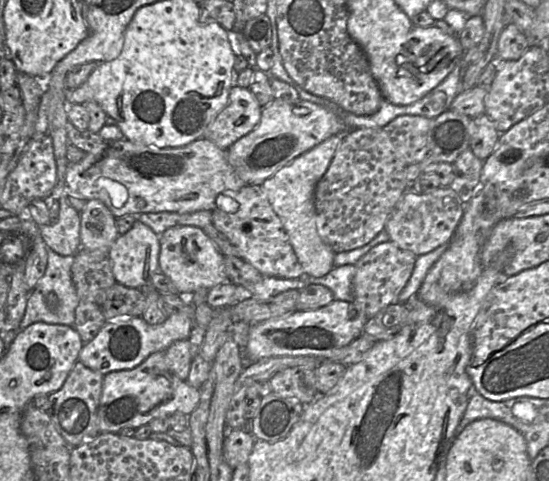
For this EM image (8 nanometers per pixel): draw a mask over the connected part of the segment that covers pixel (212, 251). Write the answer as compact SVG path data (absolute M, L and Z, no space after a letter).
M174 226L159 236L159 269L176 286L180 294L193 294L200 288L211 289L227 281L224 255L196 226Z

